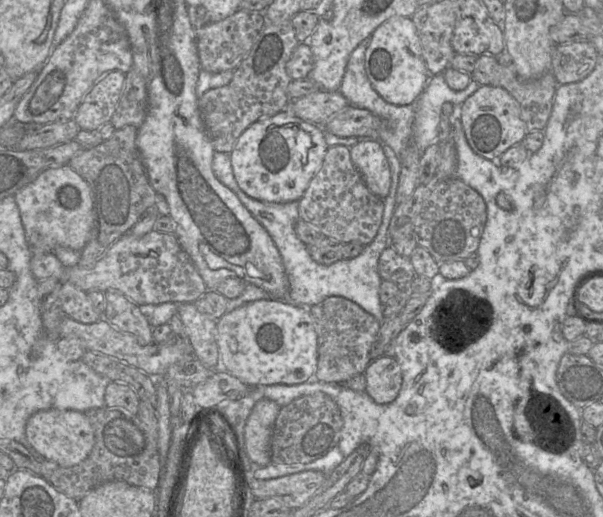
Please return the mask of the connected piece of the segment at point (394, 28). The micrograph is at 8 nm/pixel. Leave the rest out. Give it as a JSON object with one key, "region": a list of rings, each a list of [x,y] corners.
{"region":[[[394,16],[375,29],[365,52],[365,70],[373,88],[386,102],[405,106],[417,100],[424,91],[430,75],[411,17]]]}

